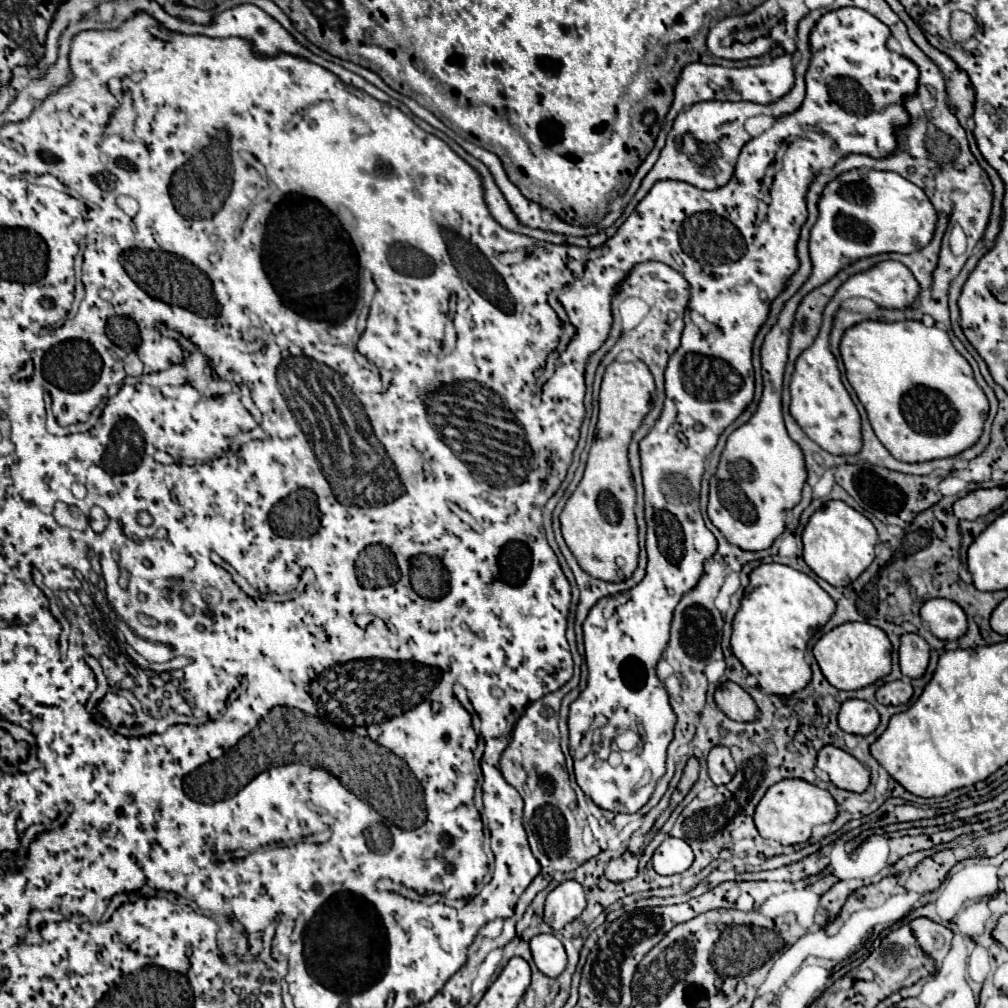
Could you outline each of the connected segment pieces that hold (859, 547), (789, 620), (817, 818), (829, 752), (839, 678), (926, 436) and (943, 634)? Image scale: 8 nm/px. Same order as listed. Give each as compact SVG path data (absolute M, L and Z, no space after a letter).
M830 500L824 508L816 510L802 534L804 544L804 562L814 570L816 576L828 584L840 588L854 582L874 560L876 546L876 528L874 524L852 506L842 500Z
M760 564L750 572L740 610L732 622L732 652L742 666L758 678L766 694L794 694L812 678L810 666L804 660L806 642L816 628L830 620L834 608L834 600L804 572L784 564Z
M788 778L772 784L758 802L754 812L754 822L760 836L776 840L784 846L806 842L814 826L832 822L834 818L836 818L836 802L830 796L830 792L798 778Z
M826 744L818 752L816 766L830 776L830 782L842 790L864 792L870 784L870 774L864 766L846 750Z
M848 622L832 628L814 646L814 658L824 678L838 690L860 690L890 672L892 644L888 636L868 622Z
M864 320L844 332L840 340L840 354L846 378L866 408L872 430L880 436L880 442L888 448L888 452L892 452L892 456L896 456L896 460L924 462L956 456L980 438L988 416L988 400L976 384L970 364L958 354L944 330L936 326L928 328L918 320Z
M946 598L926 600L920 608L920 618L928 630L940 640L956 640L966 632L966 614L964 610Z

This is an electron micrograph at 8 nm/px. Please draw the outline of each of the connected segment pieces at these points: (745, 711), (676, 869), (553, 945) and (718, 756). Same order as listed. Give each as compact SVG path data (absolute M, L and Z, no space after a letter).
M724 682L716 690L714 698L716 698L718 708L736 722L752 722L756 718L756 710L758 710L756 702L742 686L734 682Z
M668 836L654 852L652 856L652 866L658 874L680 874L684 872L694 860L694 854L690 850L690 846L680 840L680 838L672 838Z
M538 934L530 940L530 950L536 968L550 976L556 978L564 968L566 968L566 952L562 942L554 934Z
M714 746L708 754L708 774L714 784L728 784L736 774L736 764L732 760L730 748Z

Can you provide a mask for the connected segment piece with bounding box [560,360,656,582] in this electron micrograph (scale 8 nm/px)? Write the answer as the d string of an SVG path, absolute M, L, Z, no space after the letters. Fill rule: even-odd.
M614 360L604 376L602 376L602 388L600 388L600 414L598 414L598 424L596 424L596 438L590 448L590 456L586 462L584 476L578 484L578 488L572 492L568 498L562 514L560 514L560 524L562 524L562 536L578 560L580 568L588 572L592 578L604 580L604 582L622 582L632 576L632 572L638 566L638 528L636 528L636 518L634 518L634 504L636 504L636 492L632 486L632 476L630 476L630 464L628 464L628 444L632 434L638 430L642 418L650 412L652 408L652 396L654 396L654 380L652 374L648 372L648 366L642 360L634 362L618 362ZM622 556L626 560L624 566L616 564L616 558Z

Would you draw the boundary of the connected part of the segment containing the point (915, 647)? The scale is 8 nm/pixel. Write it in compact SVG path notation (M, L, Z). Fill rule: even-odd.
M908 634L900 638L900 668L908 678L920 678L930 660L930 648L922 636Z

